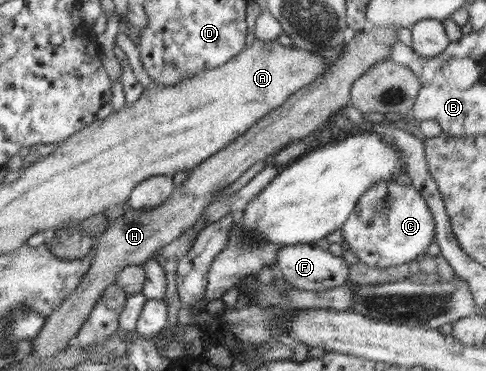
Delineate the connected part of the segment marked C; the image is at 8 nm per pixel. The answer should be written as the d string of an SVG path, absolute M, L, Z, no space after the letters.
M377 180L372 188L368 188L358 199L340 231L360 263L380 268L412 262L418 256L427 254L428 246L435 241L435 222L424 197L412 185L405 186L394 180Z

